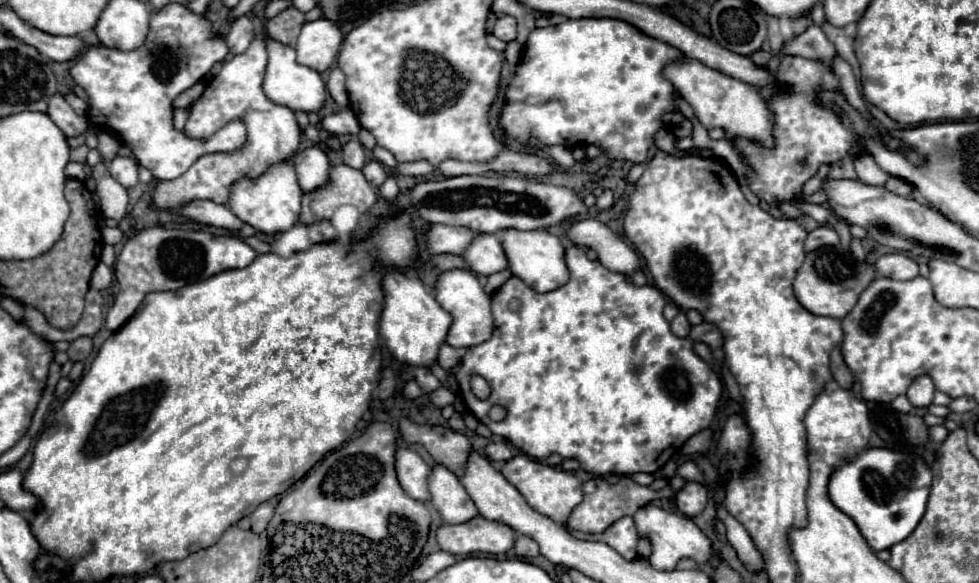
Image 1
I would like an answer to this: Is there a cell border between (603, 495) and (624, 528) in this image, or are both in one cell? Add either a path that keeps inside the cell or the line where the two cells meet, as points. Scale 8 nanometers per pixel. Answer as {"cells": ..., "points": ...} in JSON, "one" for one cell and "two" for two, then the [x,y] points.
{"cells":"two","points":[[571,531],[600,533],[606,530],[607,527],[610,527],[611,523],[616,522],[616,520],[619,520],[624,516],[632,517]]}

